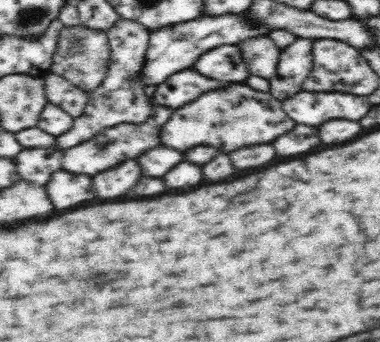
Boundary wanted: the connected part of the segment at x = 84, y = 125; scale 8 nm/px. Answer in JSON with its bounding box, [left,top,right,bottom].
[56,19,153,150]

